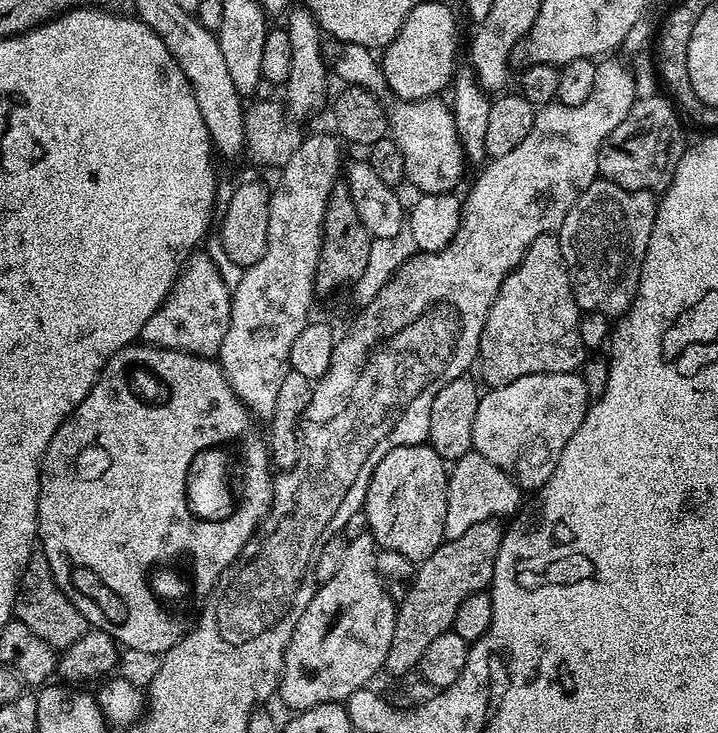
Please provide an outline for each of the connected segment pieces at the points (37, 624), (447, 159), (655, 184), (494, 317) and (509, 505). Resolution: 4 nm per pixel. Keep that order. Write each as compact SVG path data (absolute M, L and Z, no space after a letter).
M43 550L33 551L28 565L24 567L24 573L20 576L20 587L16 590L16 607L14 609L15 619L21 620L42 642L46 642L52 648L63 650L70 647L90 627L88 617L83 616L66 598L62 586L54 578L54 570L50 570L50 562Z
M431 96L421 100L389 99L386 104L388 114L388 130L390 139L396 143L398 150L402 150L402 162L407 183L417 188L416 192L423 193L451 193L460 184L466 169L466 157L463 144L459 138L458 126L455 125L455 114L449 101L440 96Z
M660 96L637 99L630 114L626 114L626 118L610 130L598 154L599 175L603 179L629 188L632 192L660 194L667 188L676 172L676 163L684 157L686 143L684 128L676 117L677 109L665 100Z
M545 234L534 238L519 266L502 282L488 311L480 339L479 379L484 379L488 388L501 388L518 378L539 372L576 372L586 359L584 343L578 338L581 315L582 309L577 306L576 295L572 292L572 279L568 277L559 235Z
M475 450L468 452L451 465L448 473L446 490L446 522L444 523L445 540L462 538L470 526L497 518L511 517L521 507L522 490L511 476L506 475L490 458Z

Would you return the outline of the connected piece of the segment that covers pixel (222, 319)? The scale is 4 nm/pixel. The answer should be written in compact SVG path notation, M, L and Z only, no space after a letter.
M200 250L189 256L179 269L171 292L160 303L160 308L150 314L146 326L142 326L139 339L143 343L153 344L155 348L173 348L179 352L212 358L219 353L226 338L231 309L230 284L224 281L224 276L216 269L215 262L204 250Z

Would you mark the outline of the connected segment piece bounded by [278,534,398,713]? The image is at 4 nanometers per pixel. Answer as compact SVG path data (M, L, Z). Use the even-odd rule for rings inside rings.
M365 534L347 541L342 554L342 566L334 578L323 581L310 598L310 606L298 618L298 626L284 651L284 669L280 675L278 696L293 713L307 712L318 704L344 702L354 690L365 687L368 679L383 669L390 642L394 638L397 601L388 592L388 586L376 571L378 545L371 535Z

